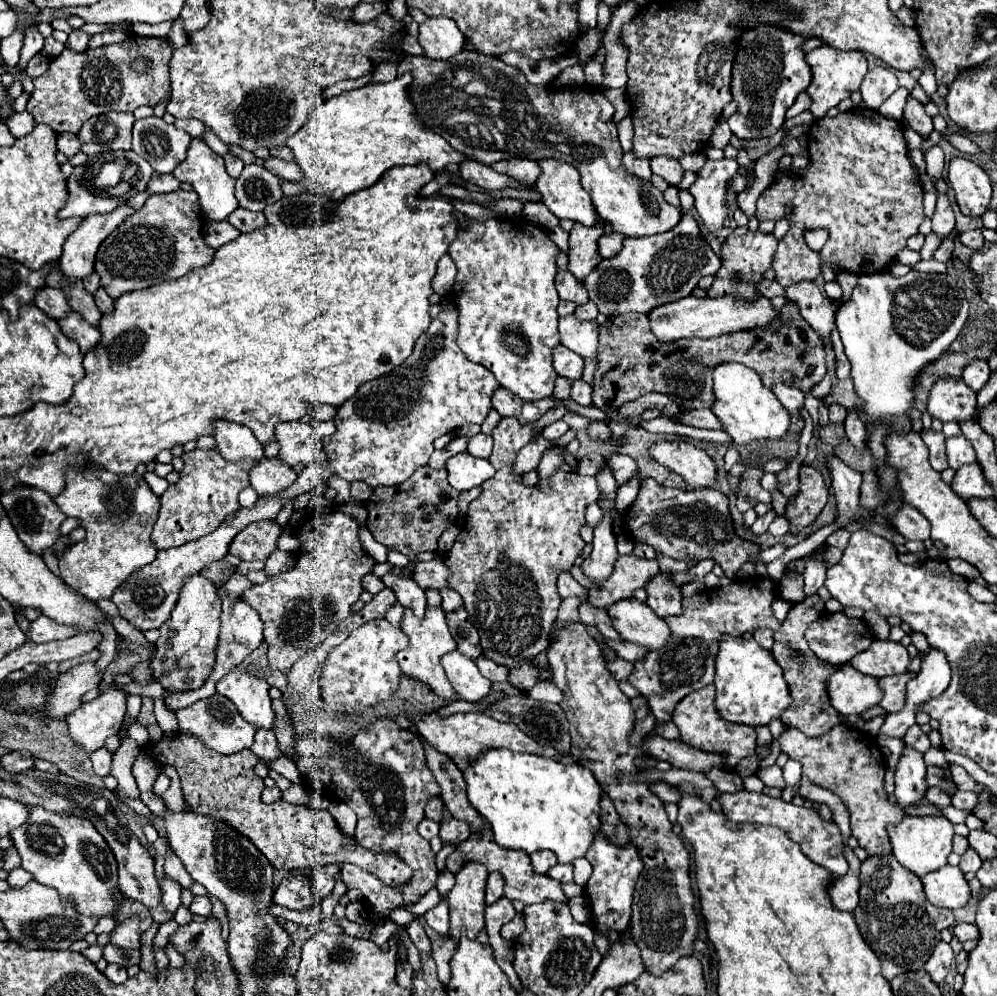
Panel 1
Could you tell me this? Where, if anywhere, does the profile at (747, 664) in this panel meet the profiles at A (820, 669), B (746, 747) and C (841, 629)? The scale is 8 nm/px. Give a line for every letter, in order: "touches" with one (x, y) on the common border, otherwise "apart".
A: touches (785, 682)
B: touches (722, 716)
C: apart

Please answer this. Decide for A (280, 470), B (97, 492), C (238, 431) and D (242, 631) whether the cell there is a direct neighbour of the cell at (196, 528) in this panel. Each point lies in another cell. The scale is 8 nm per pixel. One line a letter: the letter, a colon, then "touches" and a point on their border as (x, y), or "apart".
A: touches (248, 475)
B: touches (153, 526)
C: touches (230, 460)
D: apart

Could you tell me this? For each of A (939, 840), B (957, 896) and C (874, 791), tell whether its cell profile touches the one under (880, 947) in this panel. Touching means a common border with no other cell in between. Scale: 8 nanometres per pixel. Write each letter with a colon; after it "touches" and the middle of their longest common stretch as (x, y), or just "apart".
A: touches (904, 866)
B: touches (930, 900)
C: touches (880, 854)

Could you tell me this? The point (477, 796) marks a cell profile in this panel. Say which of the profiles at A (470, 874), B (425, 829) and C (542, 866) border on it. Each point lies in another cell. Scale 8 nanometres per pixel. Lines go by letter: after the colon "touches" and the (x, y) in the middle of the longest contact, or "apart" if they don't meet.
A: apart
B: apart
C: touches (549, 850)

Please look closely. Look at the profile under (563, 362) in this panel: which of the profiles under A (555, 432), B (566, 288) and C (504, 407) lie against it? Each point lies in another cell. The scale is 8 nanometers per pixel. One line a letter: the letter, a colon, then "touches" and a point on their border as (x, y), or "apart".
A: apart
B: apart
C: apart

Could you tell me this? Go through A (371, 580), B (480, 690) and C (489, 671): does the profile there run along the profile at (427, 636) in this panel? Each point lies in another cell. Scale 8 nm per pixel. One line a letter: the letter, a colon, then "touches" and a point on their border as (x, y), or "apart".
A: apart
B: touches (444, 670)
C: apart

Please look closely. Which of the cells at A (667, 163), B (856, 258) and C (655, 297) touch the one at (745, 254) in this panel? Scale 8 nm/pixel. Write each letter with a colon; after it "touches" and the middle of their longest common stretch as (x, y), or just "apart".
A: apart
B: touches (773, 254)
C: touches (720, 264)

